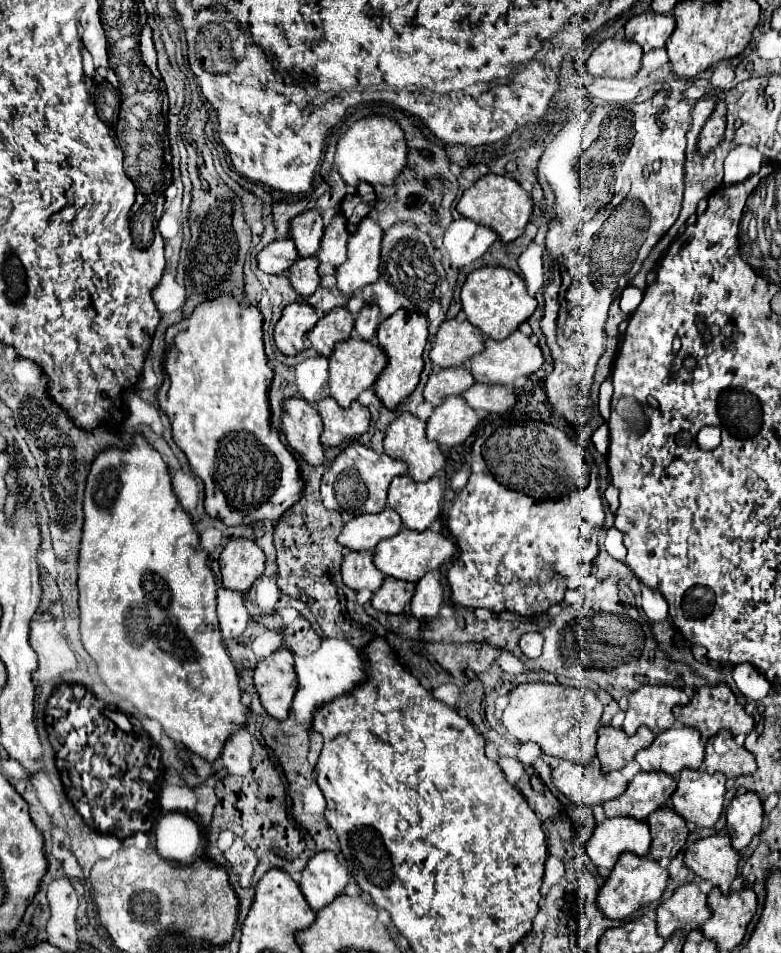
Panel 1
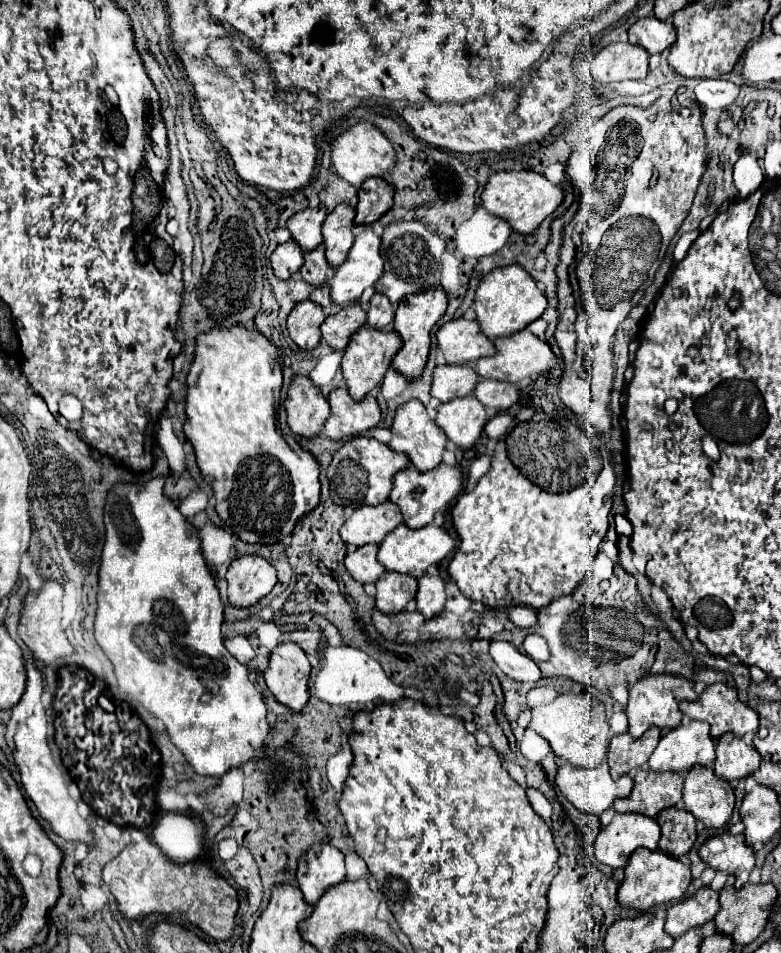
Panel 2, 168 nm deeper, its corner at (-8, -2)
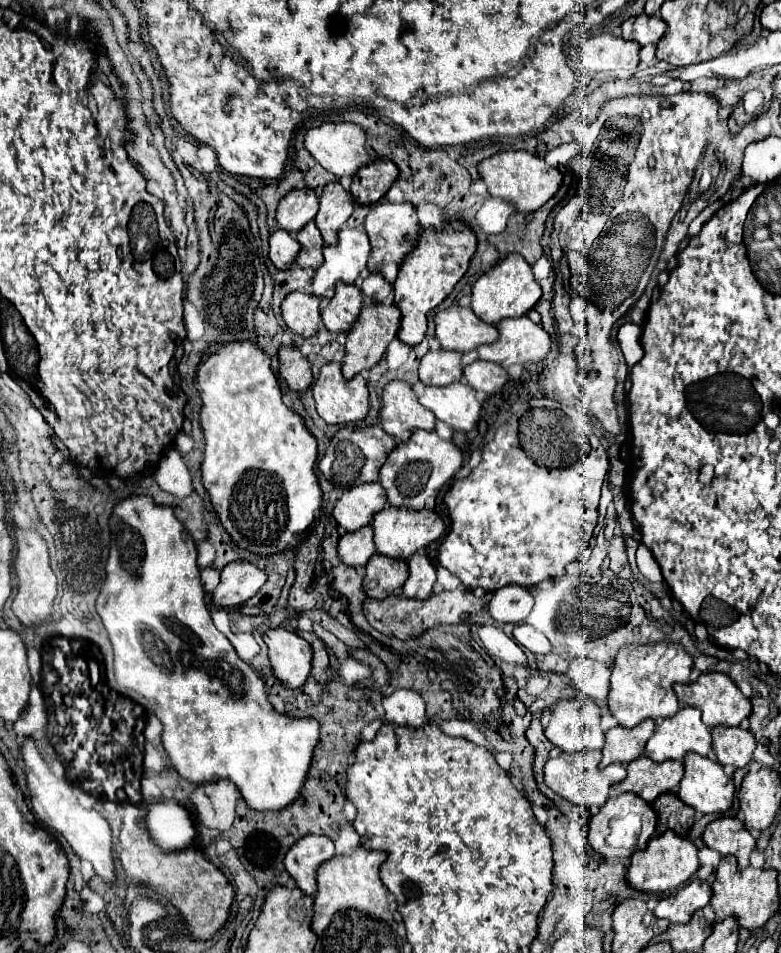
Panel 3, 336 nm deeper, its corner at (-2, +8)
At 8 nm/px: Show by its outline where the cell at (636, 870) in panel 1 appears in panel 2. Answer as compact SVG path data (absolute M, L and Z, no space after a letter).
M636 849L626 865L626 877L618 889L618 903L624 907L632 907L638 911L646 911L660 903L674 903L680 901L692 881L690 865L682 863L680 859L662 853L662 851L648 851Z

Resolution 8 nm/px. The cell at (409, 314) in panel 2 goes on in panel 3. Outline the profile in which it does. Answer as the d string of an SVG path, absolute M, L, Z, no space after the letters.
M458 221L446 223L444 231L440 233L424 229L422 241L418 241L418 247L410 253L410 259L402 263L402 271L394 281L394 305L402 311L402 327L398 331L398 339L402 343L414 347L424 339L426 313L452 293L454 285L466 273L468 261L472 259L474 251L476 251L474 233Z

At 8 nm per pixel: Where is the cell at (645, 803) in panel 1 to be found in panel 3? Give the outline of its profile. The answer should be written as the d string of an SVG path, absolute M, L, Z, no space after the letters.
M646 755L634 759L628 767L628 777L614 785L616 793L636 793L644 801L652 803L658 795L676 791L684 775L682 761L664 761L656 763Z

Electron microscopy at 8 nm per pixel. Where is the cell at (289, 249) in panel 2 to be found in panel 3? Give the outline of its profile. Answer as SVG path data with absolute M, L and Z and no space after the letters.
M276 229L270 235L270 259L276 269L292 267L298 253L300 253L300 243L292 233L284 229Z

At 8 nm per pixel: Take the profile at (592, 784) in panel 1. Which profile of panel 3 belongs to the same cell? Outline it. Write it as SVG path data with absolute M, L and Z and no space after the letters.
M594 749L588 753L562 753L560 757L548 759L546 767L544 767L544 783L560 797L564 797L566 801L584 805L584 807L592 807L592 805L604 805L608 795L610 795L610 787L614 783L620 783L626 777L626 767L621 763L612 763L604 769L600 769L600 761L602 759L602 749Z

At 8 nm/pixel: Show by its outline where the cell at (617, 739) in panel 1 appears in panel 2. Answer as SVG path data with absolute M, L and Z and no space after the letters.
M652 727L640 739L634 739L630 733L622 733L612 737L608 747L608 765L612 779L628 775L634 769L646 767L652 751L660 741L662 731Z

